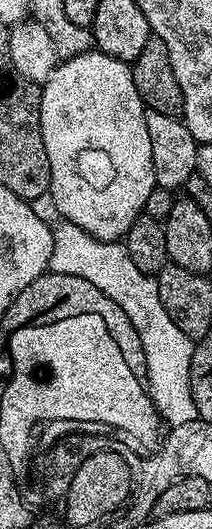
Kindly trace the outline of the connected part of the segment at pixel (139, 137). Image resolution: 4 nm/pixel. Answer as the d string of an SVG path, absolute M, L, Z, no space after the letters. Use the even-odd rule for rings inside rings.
M99 51L83 53L57 64L40 91L40 126L50 159L51 194L58 211L99 241L118 241L144 213L150 191L157 188L146 131L146 106L134 87L132 70L125 62Z

